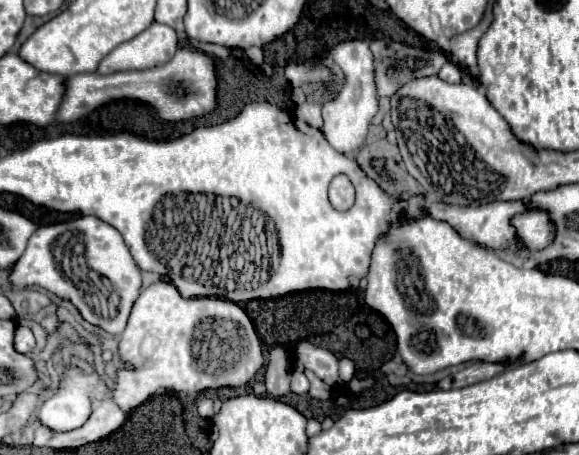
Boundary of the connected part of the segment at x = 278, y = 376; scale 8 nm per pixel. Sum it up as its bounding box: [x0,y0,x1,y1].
[266,346,290,400]

